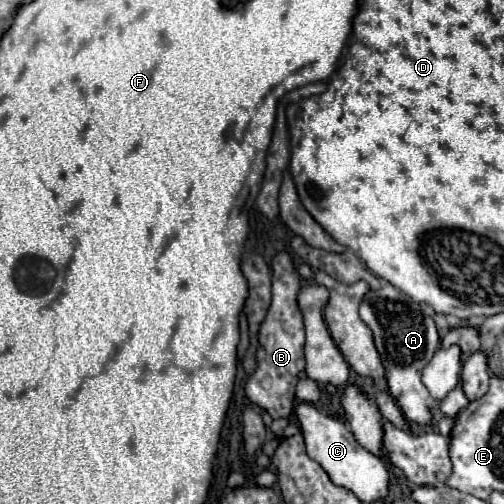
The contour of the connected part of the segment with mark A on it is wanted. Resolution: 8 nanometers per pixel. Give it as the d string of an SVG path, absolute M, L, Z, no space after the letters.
M385 283L377 291L369 291L361 299L359 317L373 331L373 341L385 367L389 393L397 401L403 417L407 419L407 423L427 425L431 421L431 409L429 391L421 383L421 371L439 349L439 333L435 329L433 317L427 315L419 303L415 303L411 297L389 283Z

